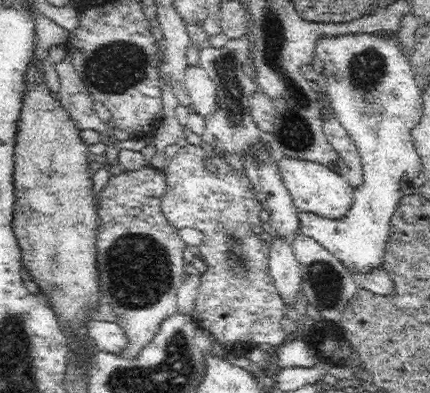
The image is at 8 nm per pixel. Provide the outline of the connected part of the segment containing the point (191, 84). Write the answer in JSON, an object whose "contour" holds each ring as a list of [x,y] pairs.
{"contour":[[[186,63],[185,85],[192,99],[192,107],[198,114],[210,114],[215,109],[216,89],[206,69]]]}

